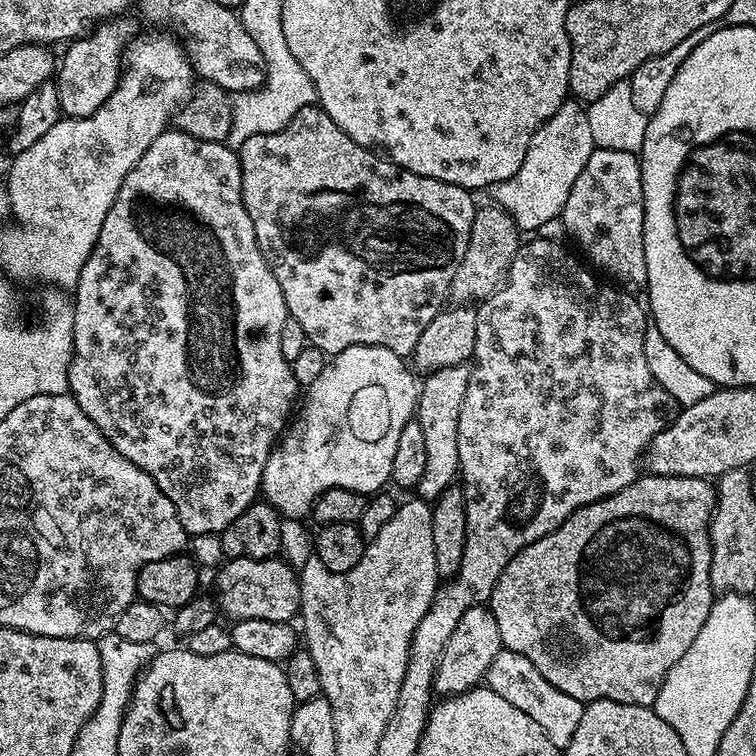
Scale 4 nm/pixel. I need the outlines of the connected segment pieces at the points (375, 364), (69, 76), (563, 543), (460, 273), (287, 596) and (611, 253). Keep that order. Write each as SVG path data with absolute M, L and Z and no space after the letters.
M350 346L331 357L325 363L322 374L318 374L318 378L307 385L305 392L308 393L305 396L303 393L302 403L294 419L287 425L282 439L266 462L260 483L263 499L281 517L304 518L311 513L316 500L326 490L341 488L365 494L379 493L383 489L380 487L392 479L398 438L402 438L402 430L416 415L418 380L412 377L411 371L413 369L406 363L405 357L382 346Z
M128 18L105 20L97 24L88 35L81 36L67 45L68 53L62 56L62 63L54 73L60 111L65 117L94 114L104 105L106 98L110 98L120 81L122 57L137 35L135 26L124 19Z
M644 474L618 494L582 506L577 512L570 514L553 532L523 548L509 562L506 570L502 570L490 601L494 622L498 622L501 645L509 652L517 652L530 658L530 662L534 662L534 670L538 670L538 674L542 674L546 682L558 686L562 694L570 694L570 698L578 698L582 702L613 700L634 706L655 705L665 674L670 670L670 666L674 666L674 662L678 662L678 658L682 658L682 654L686 654L686 650L690 650L690 642L698 638L698 630L702 630L702 622L706 622L712 609L712 539L708 533L708 525L711 524L712 513L716 510L716 497L713 481L708 478Z
M495 202L481 203L474 214L474 226L470 226L470 242L466 246L466 254L462 254L462 262L452 283L451 299L457 305L468 306L473 302L483 302L495 294L508 279L508 271L521 243L522 233L506 209Z
M243 556L237 560L229 559L228 565L216 576L216 592L214 599L219 611L232 616L233 621L245 620L246 618L266 618L266 622L288 622L300 611L300 578L297 569L293 568L283 558L270 560L251 560Z
M597 147L596 151L590 154L590 162L586 162L582 174L578 174L578 182L574 182L574 190L570 190L570 198L566 198L562 219L565 233L576 239L577 246L598 267L604 268L605 277L613 276L613 278L608 278L628 290L643 289L647 285L646 250L644 249L644 191L637 153Z

